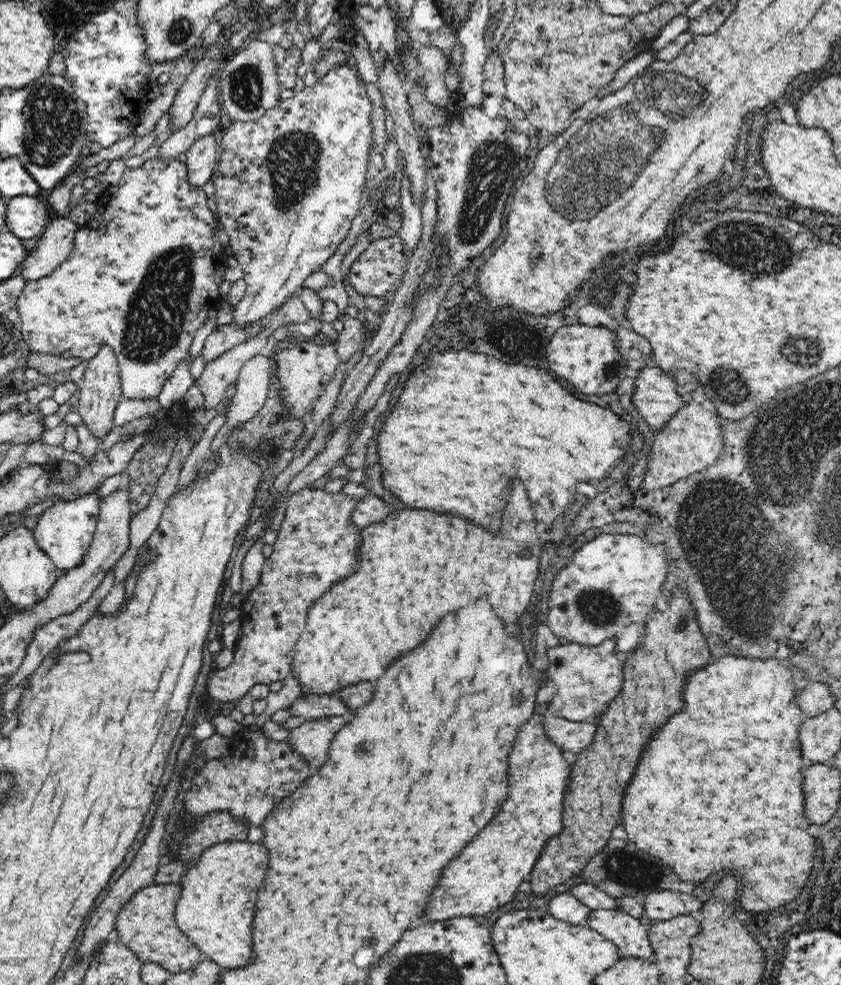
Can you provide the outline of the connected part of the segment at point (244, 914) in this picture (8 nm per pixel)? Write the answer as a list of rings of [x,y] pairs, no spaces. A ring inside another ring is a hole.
[[[226,841],[200,854],[186,870],[174,918],[180,930],[207,954],[208,960],[226,968],[252,962],[252,920],[260,882],[266,876],[268,850],[264,844]]]

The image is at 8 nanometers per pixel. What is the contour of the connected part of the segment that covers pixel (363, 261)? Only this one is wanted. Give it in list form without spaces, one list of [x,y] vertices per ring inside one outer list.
[[[400,234],[373,240],[366,250],[354,261],[349,272],[349,281],[360,296],[384,296],[390,290],[397,290],[407,271],[406,253]]]

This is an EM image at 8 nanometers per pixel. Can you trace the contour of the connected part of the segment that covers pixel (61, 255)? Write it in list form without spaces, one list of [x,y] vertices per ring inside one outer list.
[[[67,216],[53,217],[41,233],[36,247],[21,264],[18,274],[33,281],[50,274],[74,250],[78,229],[79,225],[71,222]]]

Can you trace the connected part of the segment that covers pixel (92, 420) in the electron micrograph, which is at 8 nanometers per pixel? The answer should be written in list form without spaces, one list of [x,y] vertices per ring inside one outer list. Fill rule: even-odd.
[[[104,344],[94,358],[86,360],[86,365],[87,369],[78,386],[80,390],[78,408],[74,410],[83,418],[88,430],[103,440],[113,426],[115,408],[122,400],[119,364],[112,347]]]

